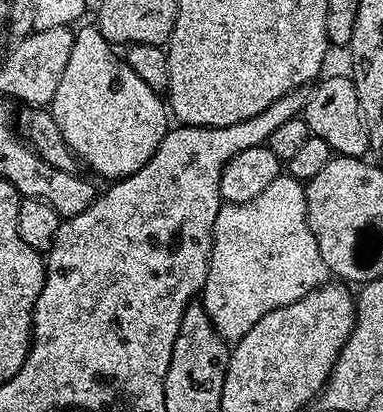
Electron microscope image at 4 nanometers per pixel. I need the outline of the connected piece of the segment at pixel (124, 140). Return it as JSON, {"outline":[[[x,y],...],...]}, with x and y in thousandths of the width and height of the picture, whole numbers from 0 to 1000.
{"outline":[[[248,58],[217,63],[206,66],[211,73],[196,75],[193,117],[183,126],[172,175],[162,175],[162,194],[151,194],[151,223],[141,223],[131,269],[172,350],[198,371],[211,396],[227,410],[232,403],[245,420],[282,432],[279,437],[311,437],[360,417],[360,408],[371,408],[381,388],[402,379],[413,350],[423,350],[444,313],[444,277],[433,265],[431,240],[410,221],[392,216],[350,177],[350,165],[326,155],[295,104],[266,87],[261,66]]]}

